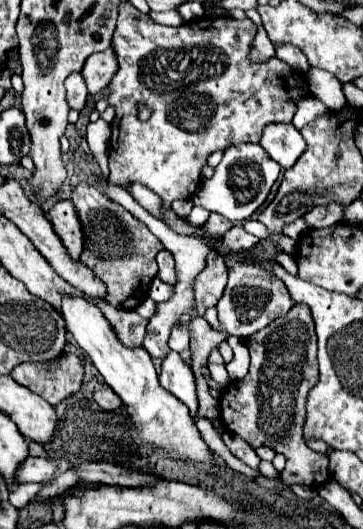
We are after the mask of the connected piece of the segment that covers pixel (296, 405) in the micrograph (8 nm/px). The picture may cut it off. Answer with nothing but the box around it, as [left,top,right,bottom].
[219,304,329,488]

